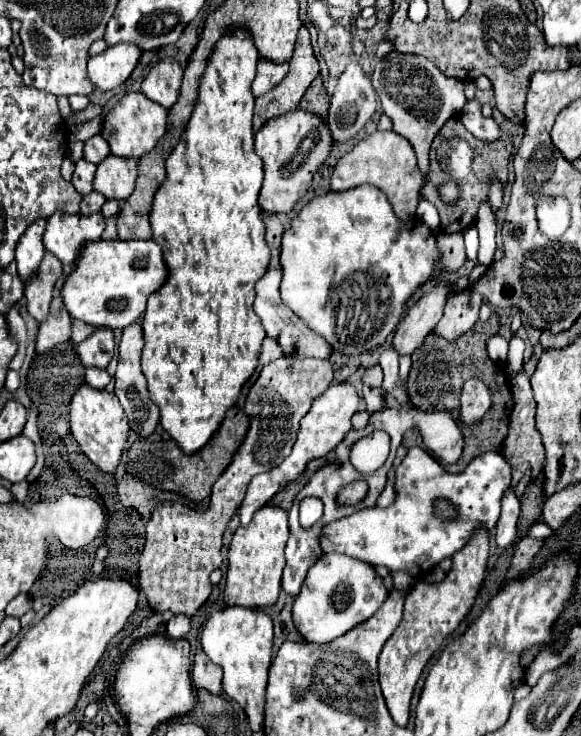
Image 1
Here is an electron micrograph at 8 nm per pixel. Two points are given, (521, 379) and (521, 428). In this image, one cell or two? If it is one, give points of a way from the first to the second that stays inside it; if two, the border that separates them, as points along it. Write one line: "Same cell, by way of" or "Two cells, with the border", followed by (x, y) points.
Same cell, by way of (516, 426)

